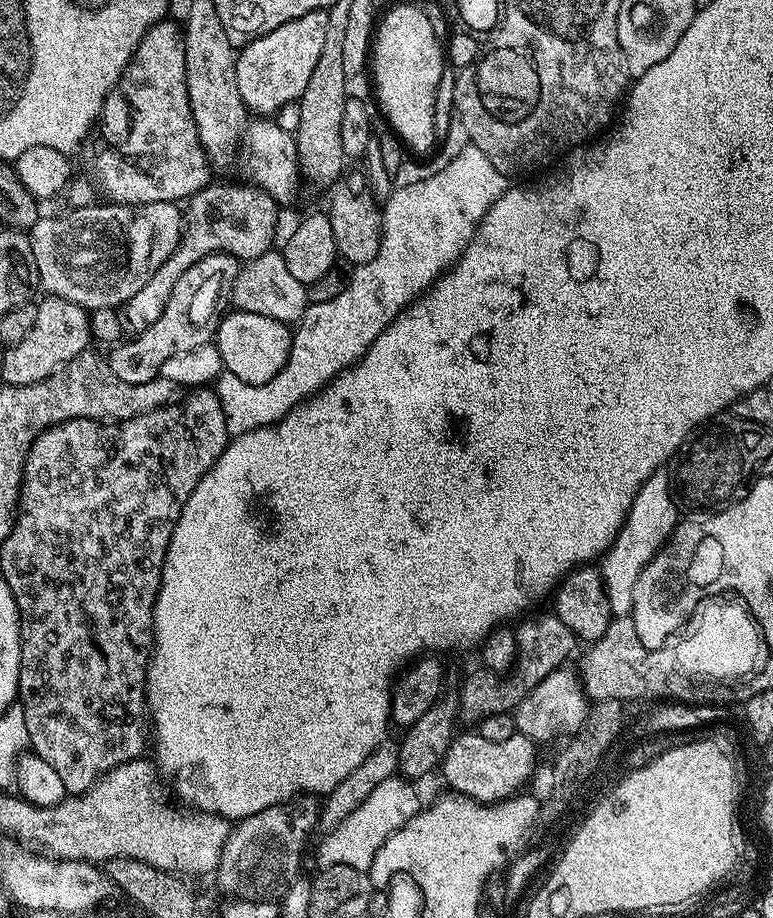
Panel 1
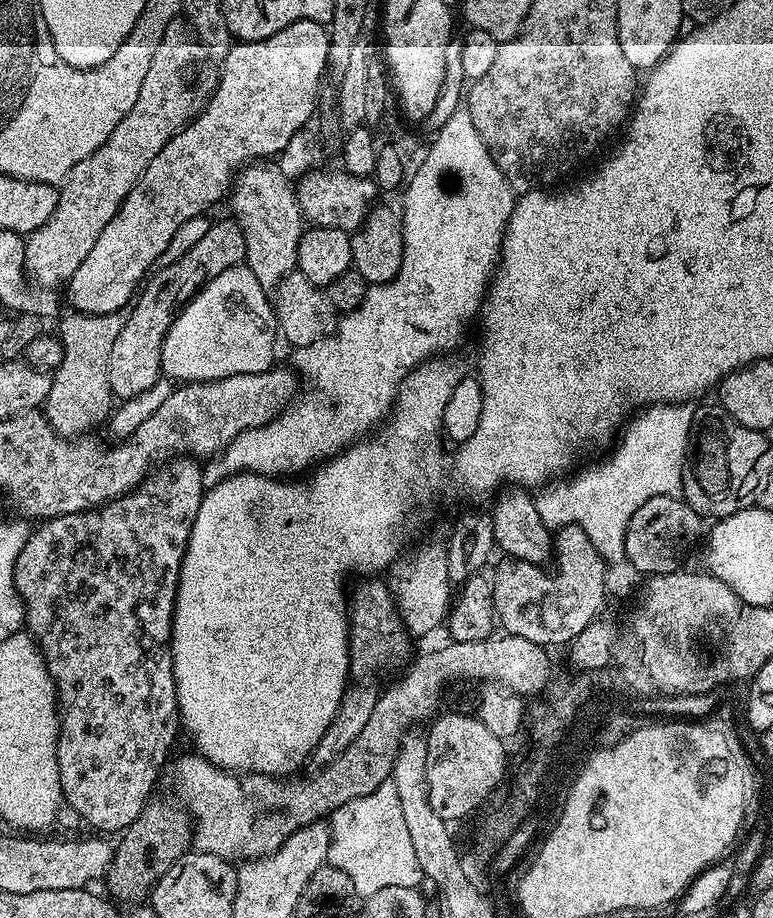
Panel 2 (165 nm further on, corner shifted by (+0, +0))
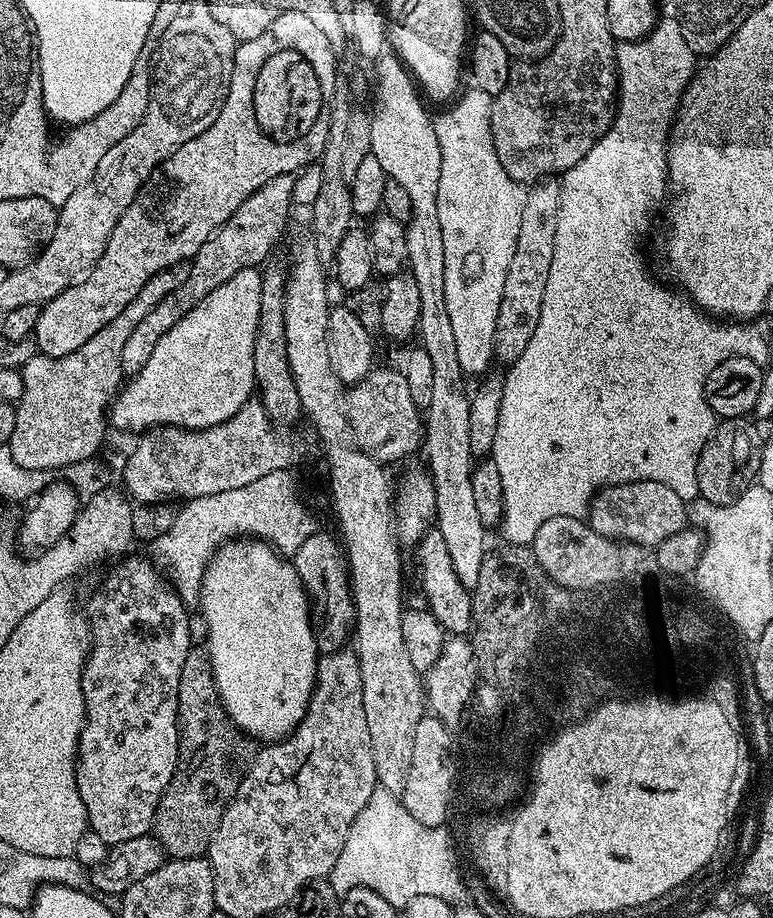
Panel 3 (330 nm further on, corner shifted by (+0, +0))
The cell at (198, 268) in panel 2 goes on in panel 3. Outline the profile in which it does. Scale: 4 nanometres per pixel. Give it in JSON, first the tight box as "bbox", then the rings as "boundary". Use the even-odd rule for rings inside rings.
{"bbox":[122,174,295,378],"boundary":[[[278,174],[278,178],[270,178],[266,186],[254,190],[254,194],[250,194],[250,198],[246,198],[246,202],[234,210],[234,214],[230,214],[228,221],[212,233],[211,238],[202,242],[188,264],[188,273],[184,275],[182,286],[166,294],[166,298],[162,298],[162,302],[158,302],[158,306],[154,306],[154,310],[150,310],[150,314],[138,322],[138,326],[134,326],[130,338],[126,338],[126,347],[122,349],[122,372],[125,377],[131,378],[144,371],[146,361],[150,354],[154,354],[154,346],[158,346],[162,334],[166,334],[190,309],[198,306],[198,302],[202,302],[210,290],[222,286],[242,270],[259,269],[265,263],[263,260],[279,242],[280,234],[288,222],[288,211],[294,208],[292,195],[295,180],[293,174]]]}

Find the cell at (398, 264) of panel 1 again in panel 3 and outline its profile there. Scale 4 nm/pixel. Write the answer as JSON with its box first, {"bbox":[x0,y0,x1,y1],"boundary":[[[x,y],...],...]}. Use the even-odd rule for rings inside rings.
{"bbox":[432,87,526,373],"boundary":[[[473,87],[467,91],[455,97],[454,103],[448,106],[453,108],[446,109],[432,121],[434,134],[438,134],[438,150],[442,150],[442,178],[438,178],[438,226],[442,226],[442,246],[446,246],[446,314],[450,314],[450,327],[454,329],[454,342],[458,346],[458,366],[464,372],[467,368],[480,368],[487,373],[490,362],[494,360],[495,319],[498,318],[506,272],[513,260],[514,246],[521,229],[526,188],[514,182],[514,178],[506,174],[502,162],[498,162],[498,150],[494,150],[490,126],[494,97]]]}

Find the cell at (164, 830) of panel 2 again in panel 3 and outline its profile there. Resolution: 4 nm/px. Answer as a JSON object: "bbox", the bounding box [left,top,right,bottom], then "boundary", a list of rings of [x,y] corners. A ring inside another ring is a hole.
{"bbox":[154,646,258,858],"boundary":[[[196,646],[188,653],[186,662],[182,662],[182,678],[178,678],[176,720],[180,723],[180,758],[176,761],[176,769],[170,778],[168,789],[158,802],[154,821],[156,841],[172,858],[203,857],[207,853],[214,838],[214,830],[218,830],[218,822],[222,822],[222,814],[234,798],[238,786],[248,772],[248,767],[252,765],[252,757],[258,751],[257,741],[241,732],[226,714],[216,689],[212,670],[207,651],[203,647]]]}

